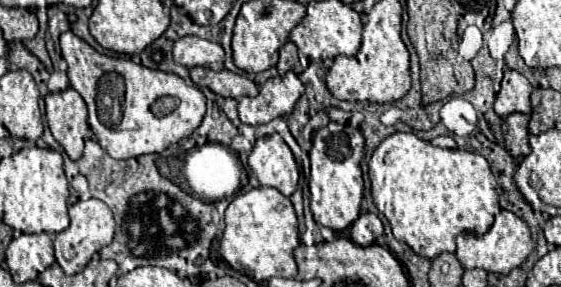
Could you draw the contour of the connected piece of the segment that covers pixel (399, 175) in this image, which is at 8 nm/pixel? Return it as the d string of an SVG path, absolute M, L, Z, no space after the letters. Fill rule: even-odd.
M393 133L375 149L369 161L369 179L373 201L391 223L395 239L407 243L417 255L427 259L445 251L455 253L455 239L459 233L487 233L493 225L495 213L499 211L497 181L483 155L463 149L441 149L413 133Z

